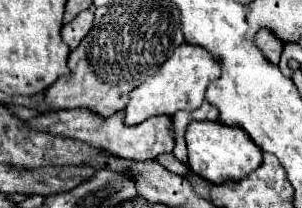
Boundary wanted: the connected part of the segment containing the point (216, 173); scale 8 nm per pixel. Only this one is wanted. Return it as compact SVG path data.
M190 122L186 130L186 144L188 168L212 184L222 184L226 180L242 180L262 164L262 152L248 138L248 134L242 128L222 126L220 122Z

